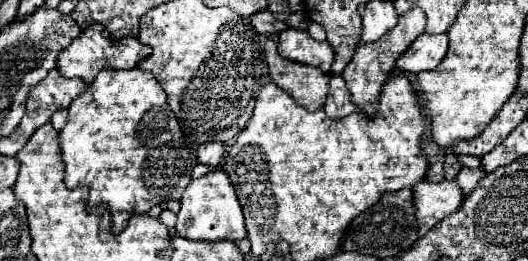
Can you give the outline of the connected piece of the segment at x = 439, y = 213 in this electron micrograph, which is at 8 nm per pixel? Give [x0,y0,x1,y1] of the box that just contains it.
[413,180,463,238]

